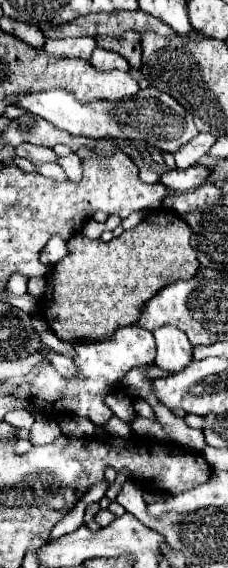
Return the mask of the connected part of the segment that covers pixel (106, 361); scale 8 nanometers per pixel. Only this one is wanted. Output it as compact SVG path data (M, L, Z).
M127 325L119 327L113 337L107 341L95 341L95 343L81 343L75 347L75 365L79 367L77 379L65 379L61 377L51 365L39 365L39 373L35 375L33 389L29 397L35 405L43 409L53 409L57 405L57 415L79 415L89 417L95 425L105 425L111 417L111 409L105 405L103 397L117 389L119 379L133 367L143 367L147 363L153 363L155 359L155 339L153 333L141 329L139 325Z

